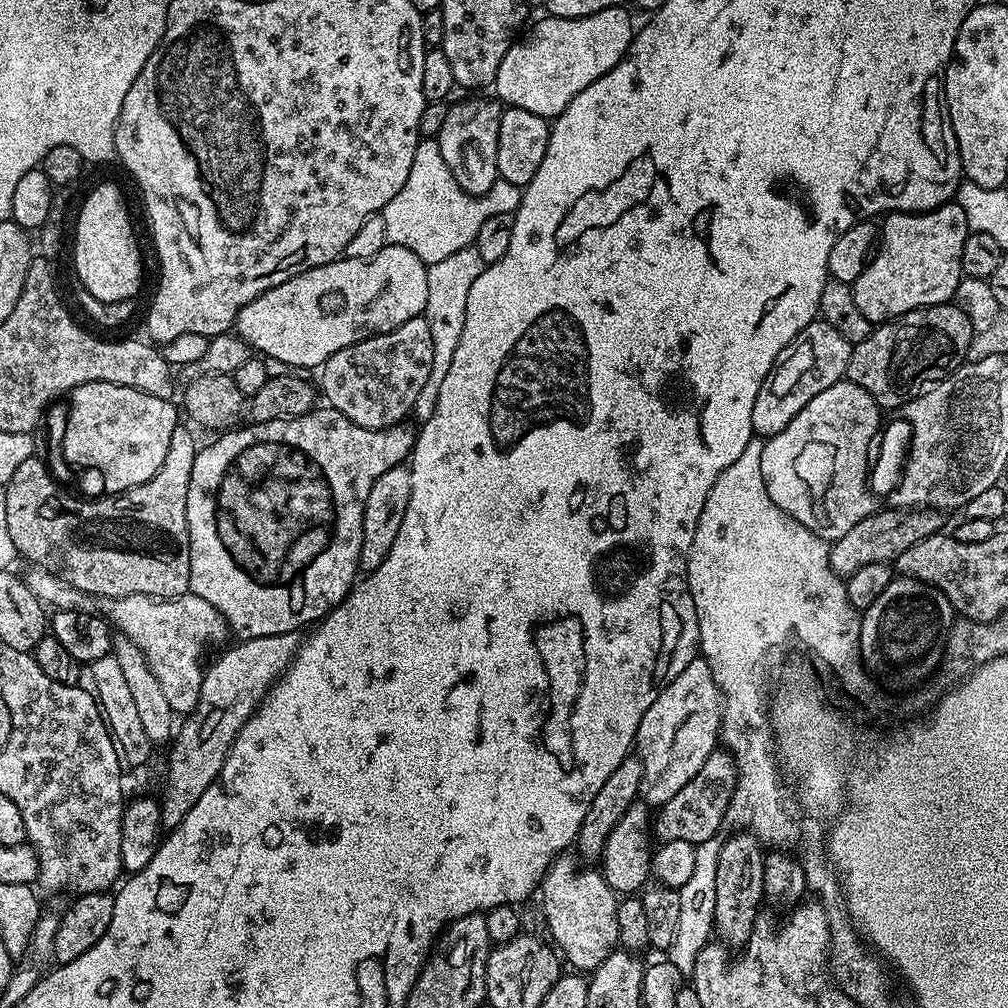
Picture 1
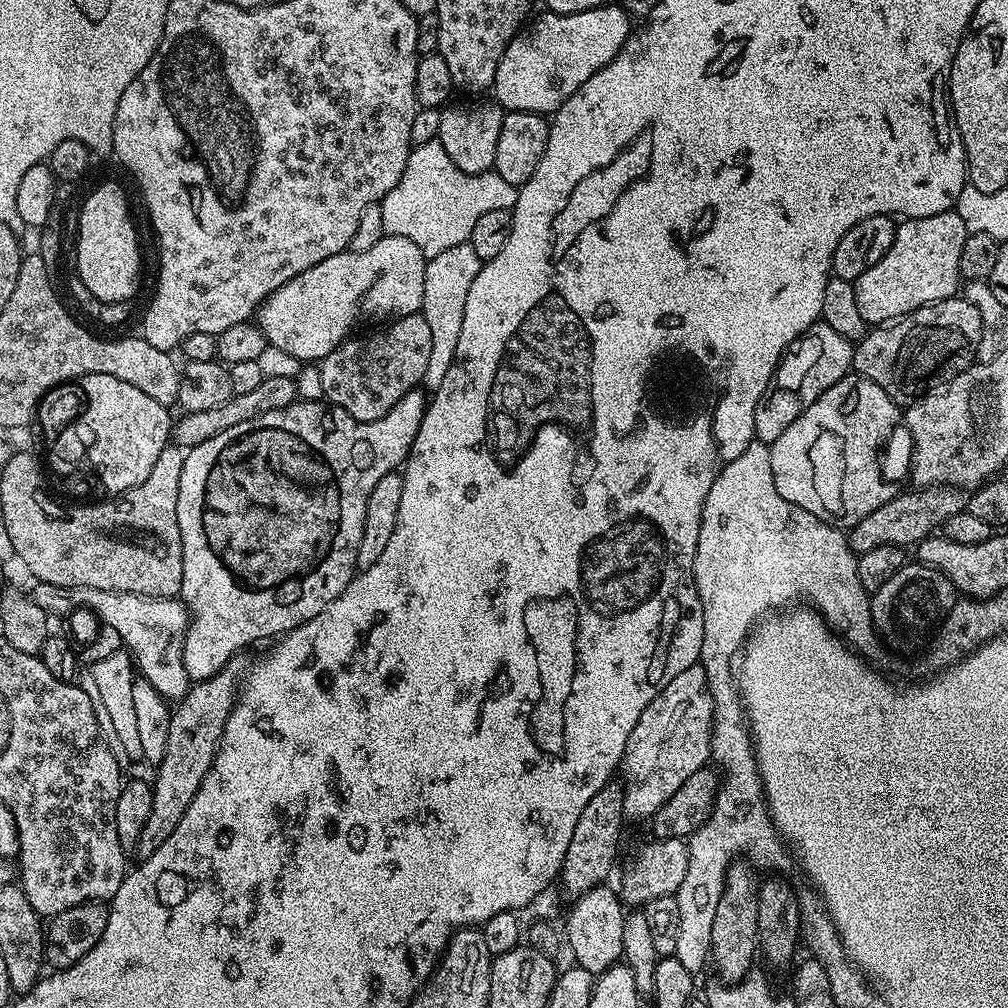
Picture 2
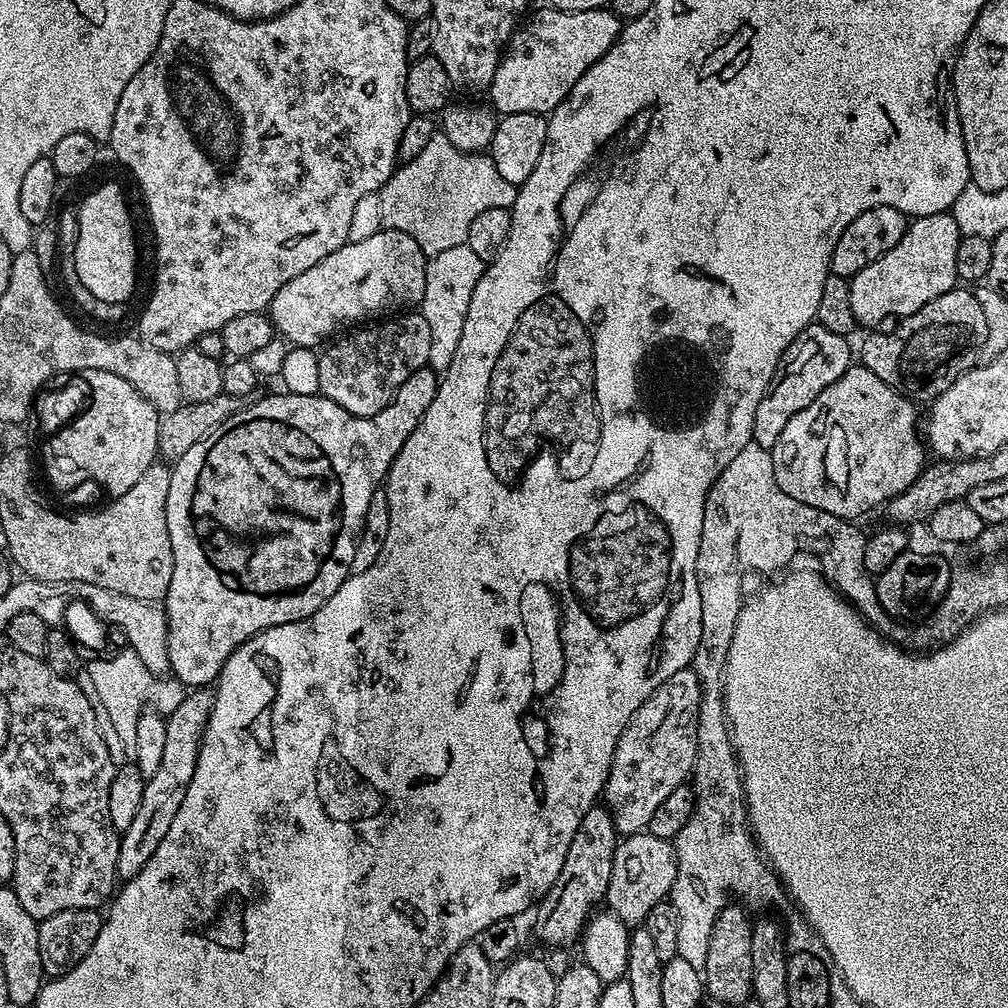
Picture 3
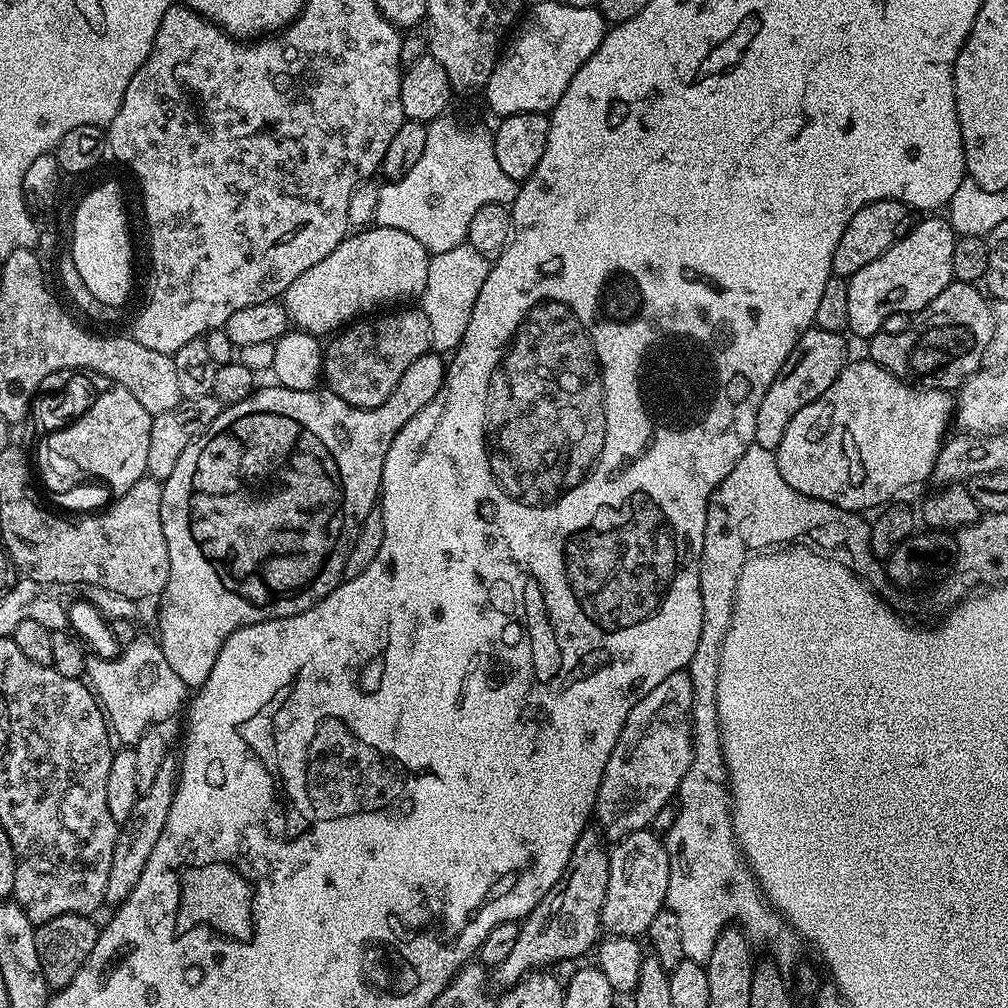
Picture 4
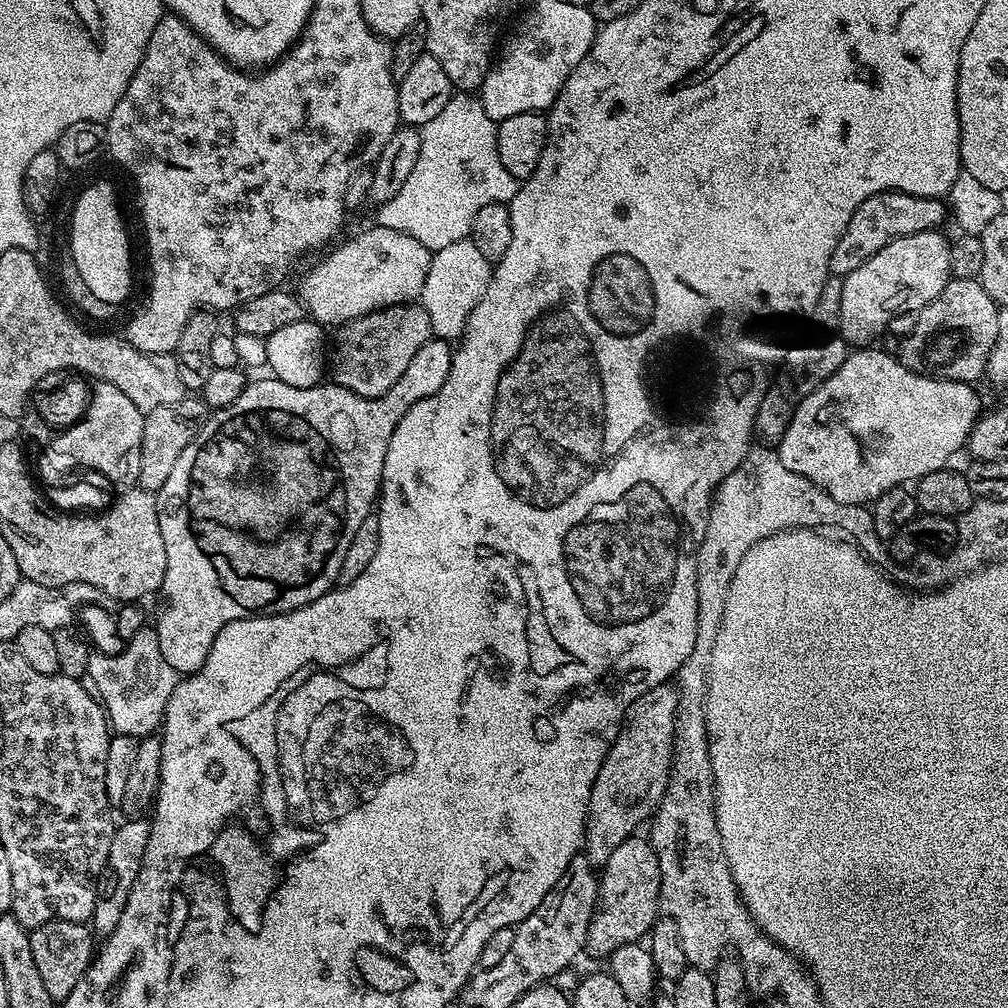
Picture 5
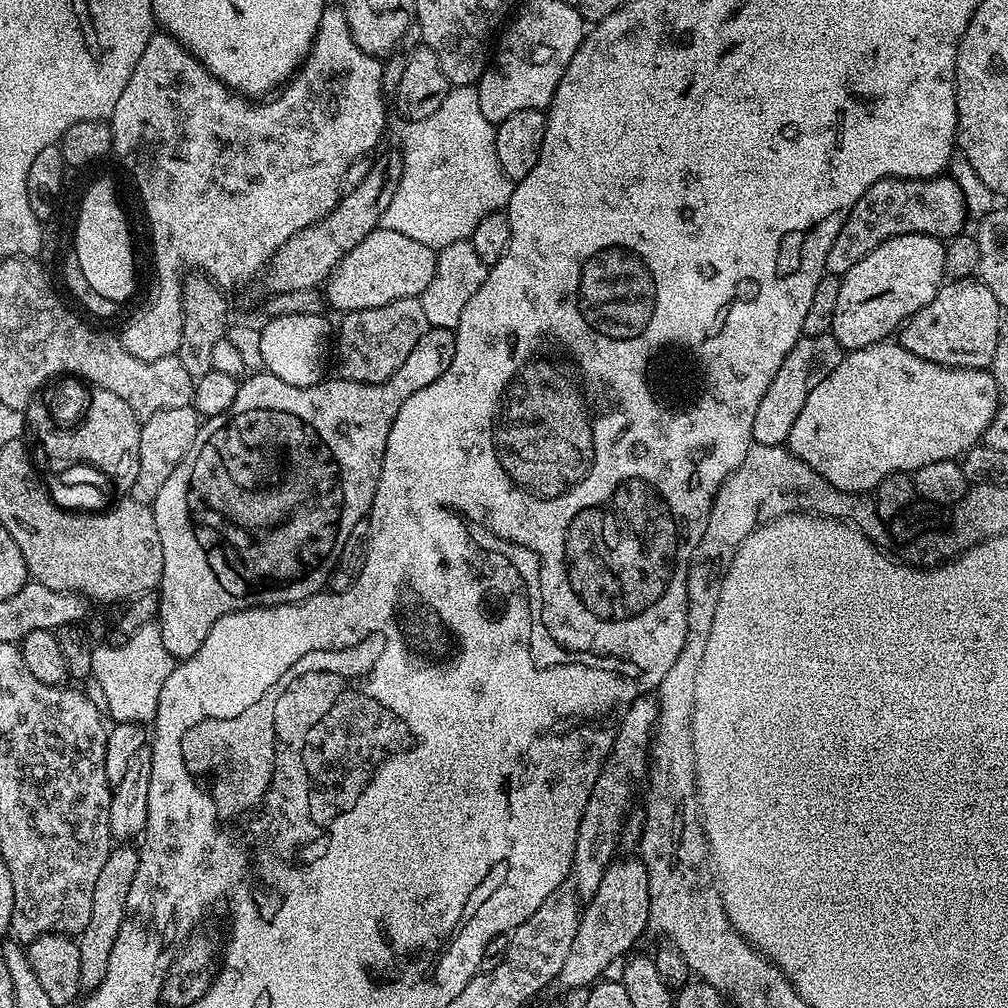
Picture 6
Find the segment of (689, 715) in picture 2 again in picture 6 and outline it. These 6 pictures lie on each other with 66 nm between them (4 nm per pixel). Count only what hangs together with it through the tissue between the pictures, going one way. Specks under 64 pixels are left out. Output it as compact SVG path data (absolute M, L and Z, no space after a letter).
M652 694L640 696L628 707L616 730L614 746L594 782L594 790L590 790L590 802L586 802L582 822L578 822L578 838L574 842L574 862L570 877L581 901L587 902L594 898L598 886L602 886L602 878L617 859L616 844L618 848L624 822L633 811L632 799L636 796L636 783L639 780L641 783L648 775L648 753L659 713L657 697Z

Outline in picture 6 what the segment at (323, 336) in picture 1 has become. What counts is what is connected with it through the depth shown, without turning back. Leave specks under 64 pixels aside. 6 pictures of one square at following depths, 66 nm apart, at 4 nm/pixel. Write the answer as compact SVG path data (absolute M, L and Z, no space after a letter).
M383 226L376 228L342 262L332 271L326 281L326 300L329 305L343 314L386 306L386 302L394 302L398 298L410 298L422 294L426 286L430 286L430 278L434 278L437 249L422 246L422 242L414 242L414 238L406 238L406 234L398 234L398 230L386 230Z

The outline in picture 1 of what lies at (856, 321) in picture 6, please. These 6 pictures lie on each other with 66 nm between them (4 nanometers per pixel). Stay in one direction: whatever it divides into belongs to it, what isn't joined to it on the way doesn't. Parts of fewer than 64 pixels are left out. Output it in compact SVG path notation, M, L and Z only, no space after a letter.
M949 202L929 212L889 212L883 217L884 228L878 232L878 247L872 261L862 270L852 286L854 302L873 326L895 322L907 312L929 308L931 304L949 303L956 295L962 273L962 246L968 237L968 223L962 206Z

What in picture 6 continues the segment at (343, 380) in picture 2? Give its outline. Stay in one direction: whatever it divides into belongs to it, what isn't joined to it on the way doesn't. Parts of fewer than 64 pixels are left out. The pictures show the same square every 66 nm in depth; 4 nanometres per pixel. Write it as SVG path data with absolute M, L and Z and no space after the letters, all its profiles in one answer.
M420 297L398 298L386 306L363 308L343 313L339 317L340 329L336 332L336 364L340 367L339 379L363 384L381 384L406 362L418 338L428 332L426 314Z

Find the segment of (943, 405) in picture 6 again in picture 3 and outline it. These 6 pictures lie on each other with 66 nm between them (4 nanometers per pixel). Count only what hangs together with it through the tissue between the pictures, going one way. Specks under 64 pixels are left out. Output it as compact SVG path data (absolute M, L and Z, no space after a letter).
M862 366L847 368L842 374L842 378L838 378L838 382L826 386L826 390L822 390L822 394L818 394L818 398L814 398L814 402L810 402L810 406L806 406L806 410L798 410L798 414L794 414L794 418L790 418L790 422L786 422L786 430L782 430L782 434L778 434L778 442L770 450L774 462L774 478L778 478L778 486L782 486L782 490L786 494L790 494L790 498L798 498L798 502L806 502L806 506L826 510L826 514L834 514L843 520L859 521L859 516L874 511L879 504L880 507L887 505L888 501L898 494L902 494L902 490L911 486L924 471L926 448L922 443L918 424L916 428L916 408L917 405L907 396L895 392L890 386L886 386L886 382L882 382L882 378L878 378L878 374L870 374L870 370L866 370Z

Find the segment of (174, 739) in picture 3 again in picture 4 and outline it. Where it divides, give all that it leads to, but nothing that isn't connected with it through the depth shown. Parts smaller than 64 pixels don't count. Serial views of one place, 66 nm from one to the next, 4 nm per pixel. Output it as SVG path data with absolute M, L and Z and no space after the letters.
M172 758L164 760L162 770L158 770L150 790L141 792L130 818L119 825L114 842L114 858L110 858L110 878L106 878L105 905L119 906L130 890L138 886L138 878L142 878L142 870L146 870L146 862L154 851L154 845L158 843L162 826L166 826L166 814L170 814L170 802L174 802L176 793L177 775L177 761Z

